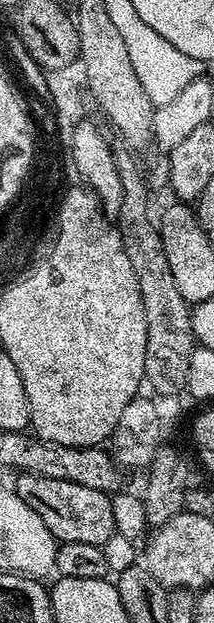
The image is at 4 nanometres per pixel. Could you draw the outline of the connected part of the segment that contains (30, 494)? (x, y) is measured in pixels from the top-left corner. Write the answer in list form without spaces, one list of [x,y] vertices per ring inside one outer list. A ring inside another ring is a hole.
[[[32,472],[17,477],[16,491],[18,497],[40,518],[44,518],[44,526],[54,535],[59,542],[92,542],[104,545],[108,538],[116,533],[114,519],[112,518],[112,502],[110,496],[100,490],[91,490],[89,486],[80,486],[76,482],[68,482],[60,478],[44,478]]]

